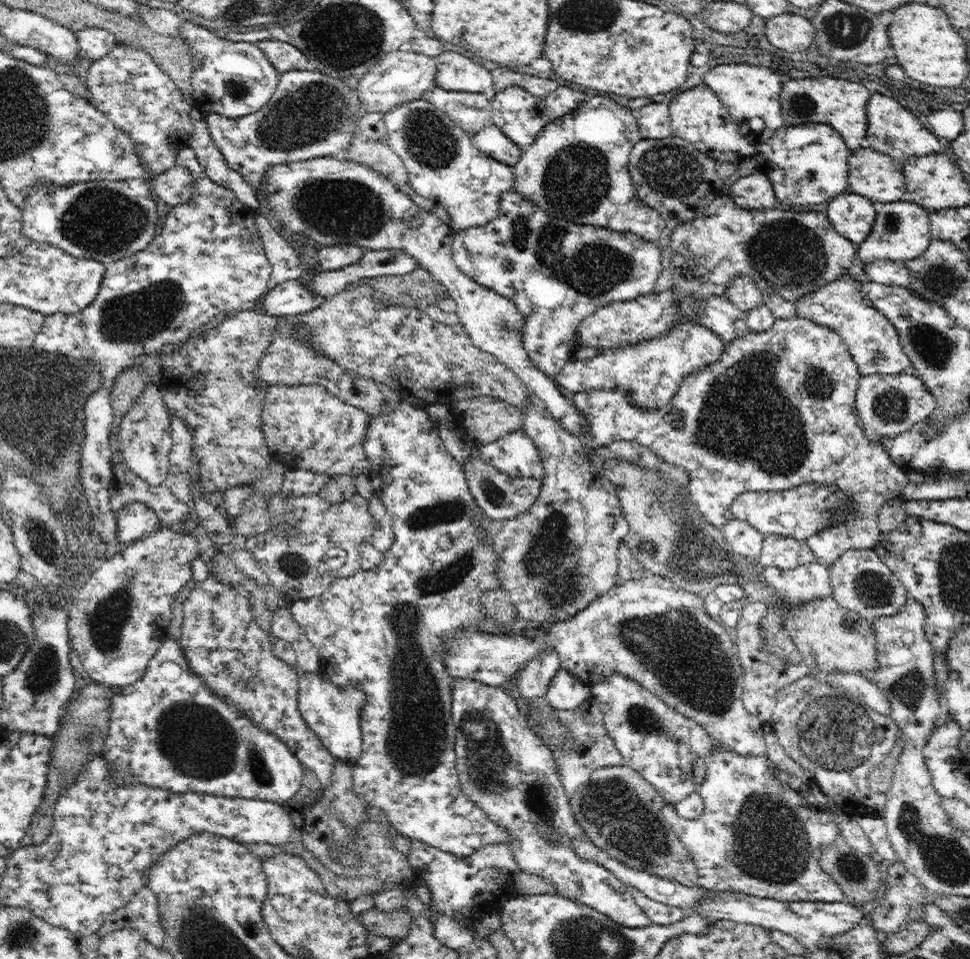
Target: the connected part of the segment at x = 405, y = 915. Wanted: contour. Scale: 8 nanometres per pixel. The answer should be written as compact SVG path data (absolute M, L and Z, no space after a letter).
M376 906L362 913L362 923L368 932L394 942L402 940L408 934L412 920L412 916L401 906L390 914Z

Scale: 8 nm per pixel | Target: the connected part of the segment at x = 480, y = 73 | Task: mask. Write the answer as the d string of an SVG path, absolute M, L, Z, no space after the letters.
M443 51L437 57L435 85L446 91L485 94L494 98L492 75L475 60L454 51Z

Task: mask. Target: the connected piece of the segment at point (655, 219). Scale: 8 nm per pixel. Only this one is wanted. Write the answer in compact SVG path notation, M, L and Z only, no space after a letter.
M592 96L588 102L582 102L570 114L551 120L536 140L523 151L519 161L510 167L514 173L512 190L557 220L598 226L613 232L628 232L640 236L644 241L658 243L665 228L664 218L639 199L629 173L632 147L644 139L636 117L632 116L630 108L620 106L610 98Z

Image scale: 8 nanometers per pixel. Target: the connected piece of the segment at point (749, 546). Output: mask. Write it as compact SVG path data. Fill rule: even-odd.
M732 518L721 526L725 541L733 551L744 559L757 559L762 550L765 535L758 532L749 522Z

